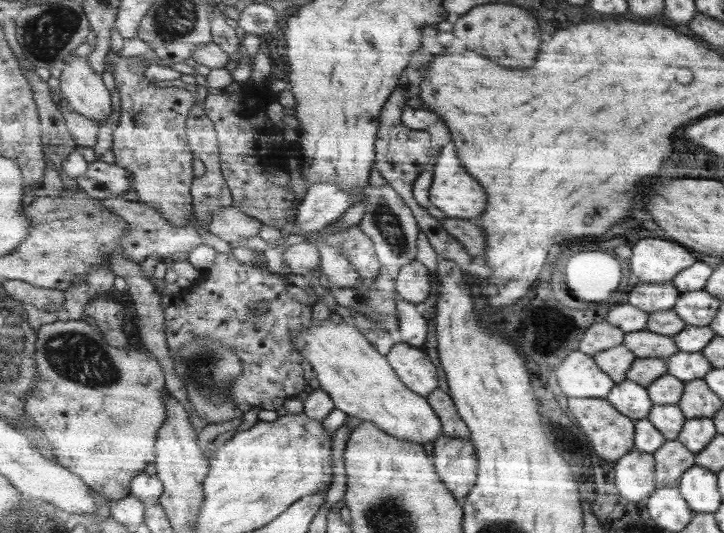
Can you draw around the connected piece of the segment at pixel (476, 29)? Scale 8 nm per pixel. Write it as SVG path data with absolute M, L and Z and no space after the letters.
M486 4L478 6L478 10L472 10L470 14L464 14L454 24L454 36L464 40L468 50L476 54L486 54L486 58L494 56L494 62L498 66L510 66L510 68L530 68L536 62L536 56L540 52L540 28L534 16L518 6L510 4Z

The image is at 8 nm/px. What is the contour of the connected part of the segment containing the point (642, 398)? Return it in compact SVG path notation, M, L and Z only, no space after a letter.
M629 378L616 383L615 388L606 399L618 411L629 415L635 421L646 419L652 412L654 405L654 402L649 398L649 391L646 390L646 387L643 387L641 383L631 381Z

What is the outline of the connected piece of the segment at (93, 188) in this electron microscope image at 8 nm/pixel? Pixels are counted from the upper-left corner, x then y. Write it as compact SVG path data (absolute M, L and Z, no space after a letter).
M96 160L90 169L79 178L81 188L99 200L120 197L133 188L134 174L126 167Z

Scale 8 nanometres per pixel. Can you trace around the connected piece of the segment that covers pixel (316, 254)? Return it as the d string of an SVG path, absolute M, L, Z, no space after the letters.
M302 242L288 246L282 254L284 264L290 268L290 272L306 276L310 272L321 272L320 269L320 250L317 243Z

